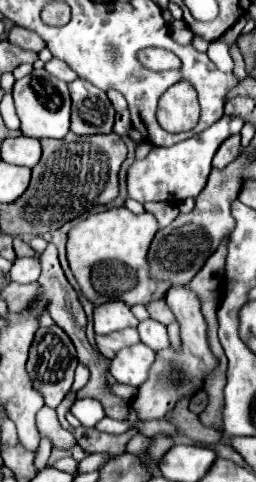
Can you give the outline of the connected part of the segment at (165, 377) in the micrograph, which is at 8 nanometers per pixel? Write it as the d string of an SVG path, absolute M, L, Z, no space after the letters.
M188 286L170 288L166 294L166 302L168 302L176 322L180 324L182 346L180 346L180 350L166 348L164 352L156 352L156 360L154 360L152 368L148 370L148 380L138 386L138 394L130 404L132 410L136 412L138 420L164 418L184 396L190 396L198 388L202 388L206 376L212 374L218 366L218 360L212 356L212 350L208 348L206 320L200 312L198 296Z

